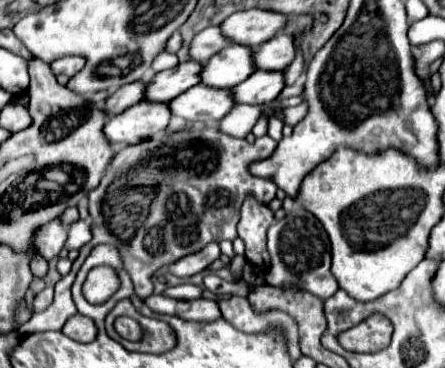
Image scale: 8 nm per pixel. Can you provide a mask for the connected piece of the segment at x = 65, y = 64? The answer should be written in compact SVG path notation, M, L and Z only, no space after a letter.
M69 55L69 57L61 57L57 61L53 61L53 73L65 73L69 77L73 77L75 73L79 73L85 65L85 59L79 55Z

